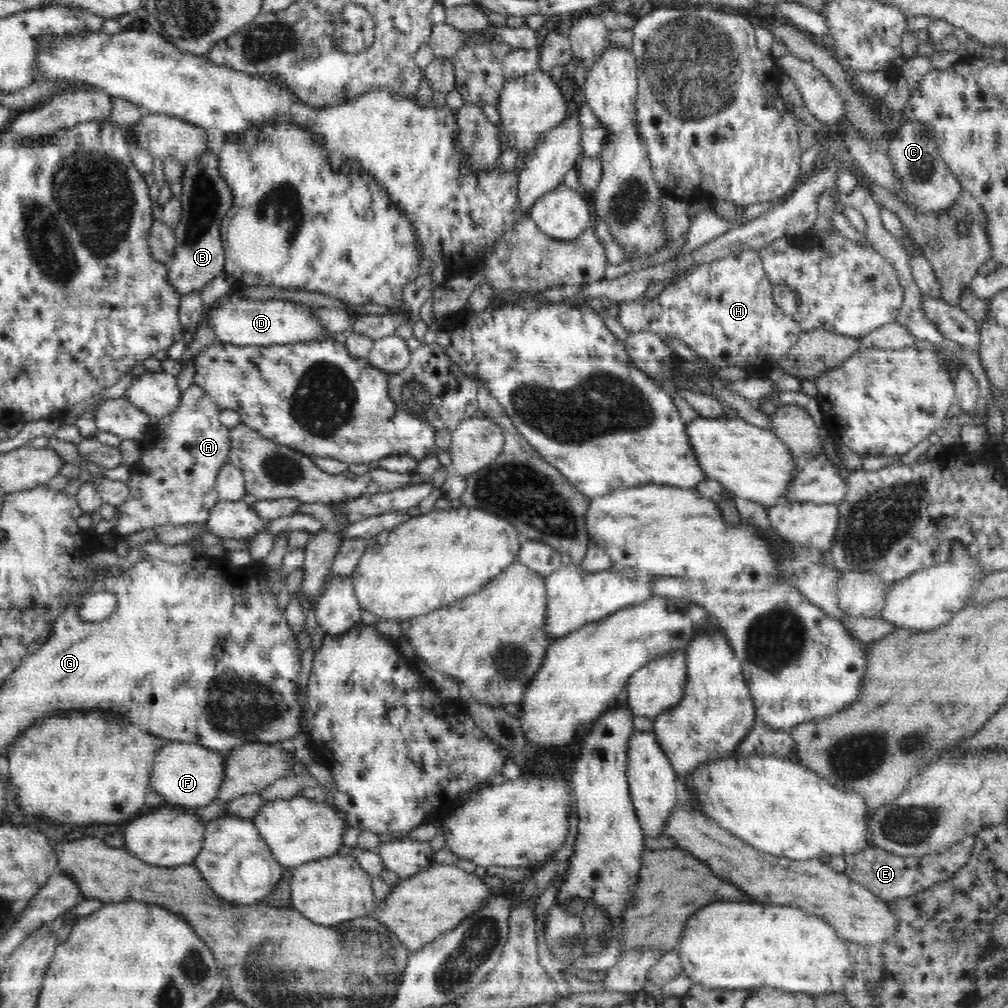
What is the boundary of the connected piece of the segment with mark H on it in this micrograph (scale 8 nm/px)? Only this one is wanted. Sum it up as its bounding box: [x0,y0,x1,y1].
[618,247,803,371]

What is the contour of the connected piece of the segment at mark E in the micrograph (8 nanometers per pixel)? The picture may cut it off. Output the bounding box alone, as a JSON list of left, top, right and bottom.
[845,843,972,902]

